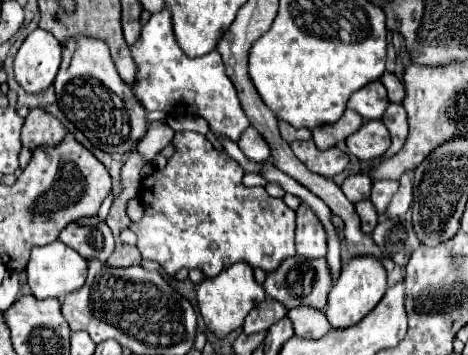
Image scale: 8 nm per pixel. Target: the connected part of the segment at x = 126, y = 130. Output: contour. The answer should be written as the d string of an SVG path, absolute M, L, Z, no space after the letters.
M76 35L62 43L62 65L54 79L56 97L66 117L90 139L90 143L110 155L130 153L146 133L146 111L136 101L132 89L120 79L108 45L100 39Z

